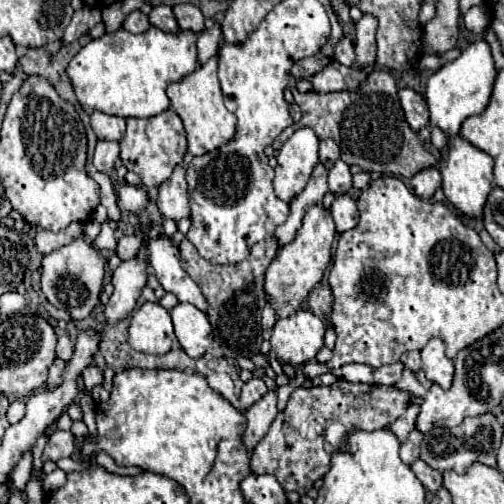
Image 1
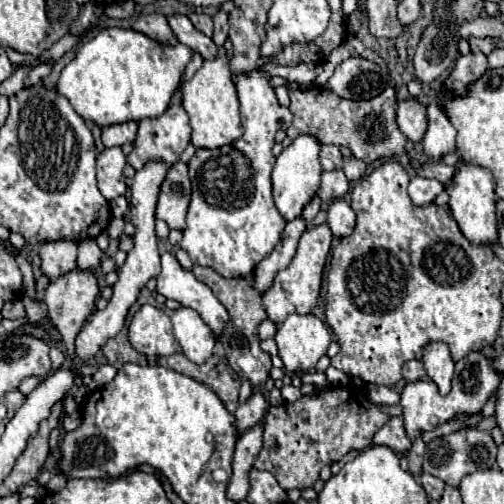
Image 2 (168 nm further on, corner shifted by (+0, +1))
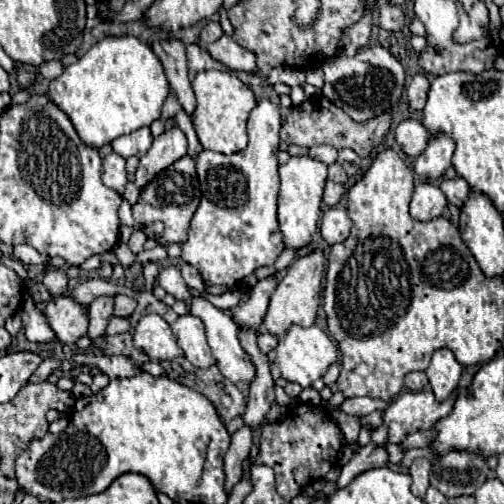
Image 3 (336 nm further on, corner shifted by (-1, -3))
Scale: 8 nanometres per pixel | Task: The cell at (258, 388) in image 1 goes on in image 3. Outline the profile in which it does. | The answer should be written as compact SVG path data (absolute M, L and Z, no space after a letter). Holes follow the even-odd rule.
M243 426L233 434L231 446L229 446L227 454L225 454L225 476L227 476L225 490L227 492L231 492L231 488L241 478L241 464L243 464L243 460L249 458L251 444L253 444L253 432L251 432L249 426Z

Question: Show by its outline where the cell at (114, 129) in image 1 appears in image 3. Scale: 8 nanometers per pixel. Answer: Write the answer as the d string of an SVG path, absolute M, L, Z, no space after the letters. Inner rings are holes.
M139 128L139 130L131 132L131 134L125 134L125 136L115 138L115 140L111 142L111 146L113 146L113 150L115 150L117 154L121 154L123 158L129 158L129 156L141 158L141 156L149 150L151 142L153 142L153 138L151 138L149 128Z

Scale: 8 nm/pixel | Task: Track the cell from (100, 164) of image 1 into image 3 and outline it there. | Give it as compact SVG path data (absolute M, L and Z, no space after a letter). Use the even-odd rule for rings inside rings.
M109 154L103 158L103 174L101 182L107 188L113 188L115 192L123 194L125 184L127 184L127 170L125 170L125 158L119 154Z

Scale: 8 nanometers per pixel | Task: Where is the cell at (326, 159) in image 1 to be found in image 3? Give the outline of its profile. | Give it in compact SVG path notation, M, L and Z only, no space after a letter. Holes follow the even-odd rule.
M337 162L329 164L329 178L331 178L333 182L339 182L339 184L347 184L347 174L345 174L343 166L341 166L341 164L337 164Z

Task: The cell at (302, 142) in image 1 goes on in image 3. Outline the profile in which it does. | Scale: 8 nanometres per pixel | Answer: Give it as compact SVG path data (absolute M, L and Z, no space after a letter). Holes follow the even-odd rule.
M291 156L287 164L279 166L279 176L279 228L287 248L301 248L311 240L321 216L321 196L327 180L327 164L311 156Z

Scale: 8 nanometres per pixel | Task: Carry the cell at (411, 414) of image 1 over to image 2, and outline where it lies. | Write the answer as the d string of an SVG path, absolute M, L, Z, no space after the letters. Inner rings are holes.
M400 416L398 418L390 418L378 432L376 436L372 438L372 444L374 446L388 446L392 448L394 452L404 452L410 448L410 440L404 436L404 426L402 426L402 420Z

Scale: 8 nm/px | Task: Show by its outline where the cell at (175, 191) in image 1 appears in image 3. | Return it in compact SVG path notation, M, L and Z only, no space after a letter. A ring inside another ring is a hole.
M183 156L181 160L177 160L175 164L165 168L161 174L157 174L147 184L147 188L139 196L139 202L133 206L133 218L135 218L135 222L141 222L141 224L155 222L155 220L163 222L165 230L163 230L161 238L157 240L159 244L163 244L163 246L167 246L171 242L183 244L187 240L191 216L199 206L199 198L201 198L201 192L199 192L199 182L197 182L197 174L195 174L195 160L191 156Z

